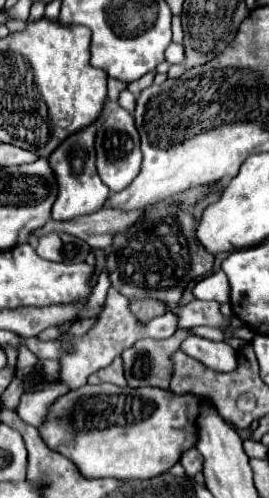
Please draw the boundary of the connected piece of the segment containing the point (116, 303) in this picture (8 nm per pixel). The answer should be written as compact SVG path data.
M109 288L103 311L98 315L97 321L91 330L83 336L71 336L71 334L61 334L55 342L59 342L61 346L69 346L61 350L61 358L59 358L59 382L69 386L69 388L79 388L83 384L87 384L87 378L91 374L95 374L97 370L103 370L105 366L109 366L125 348L131 348L139 338L169 338L175 334L177 330L177 314L173 314L171 310L167 310L163 316L153 318L149 324L141 326L137 322L137 318L129 312L129 302L127 298L123 298L115 288Z

